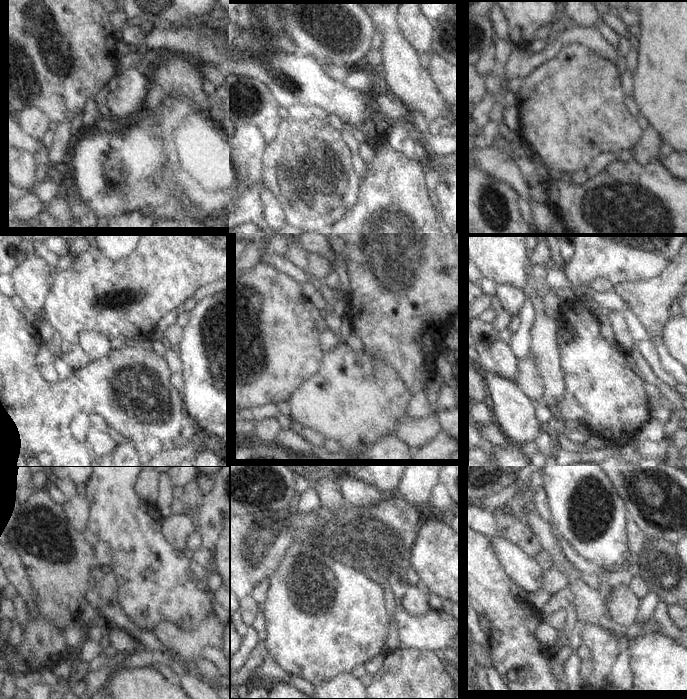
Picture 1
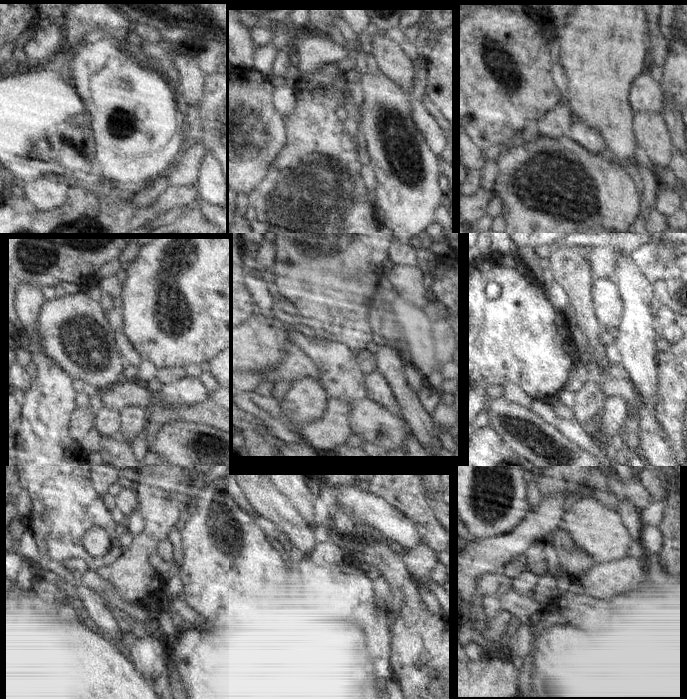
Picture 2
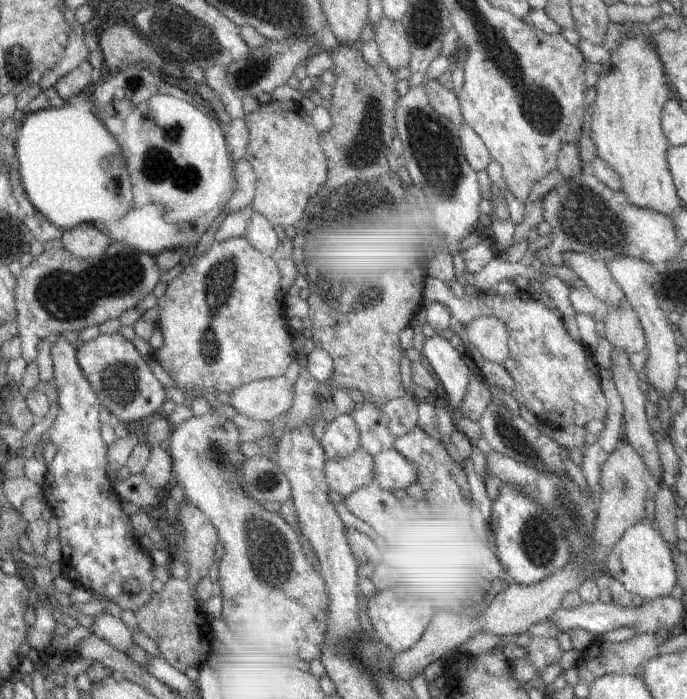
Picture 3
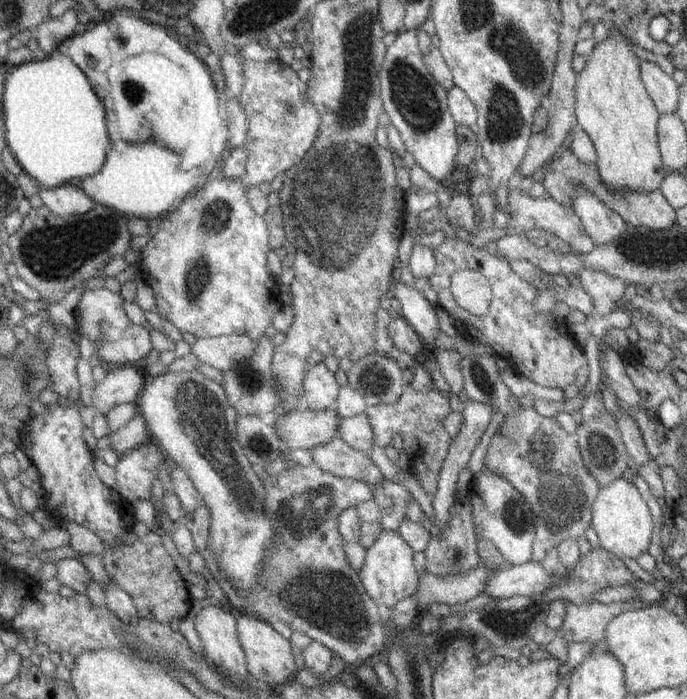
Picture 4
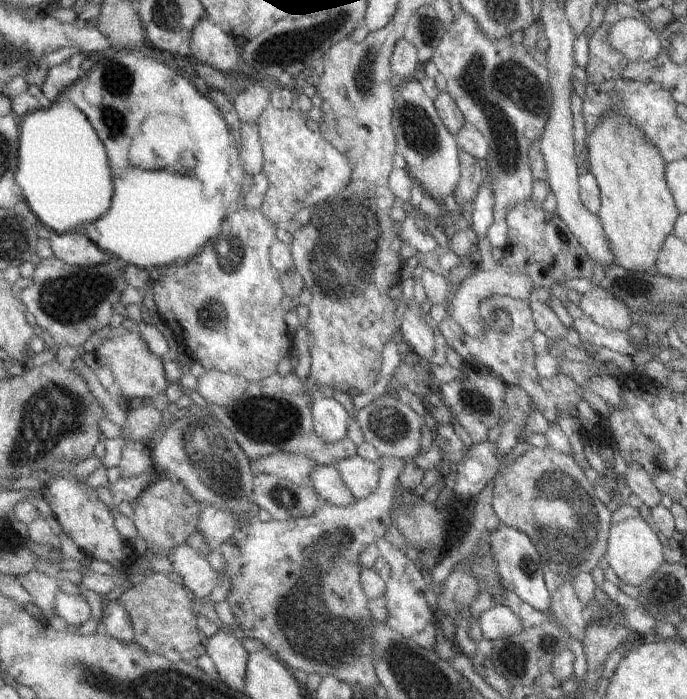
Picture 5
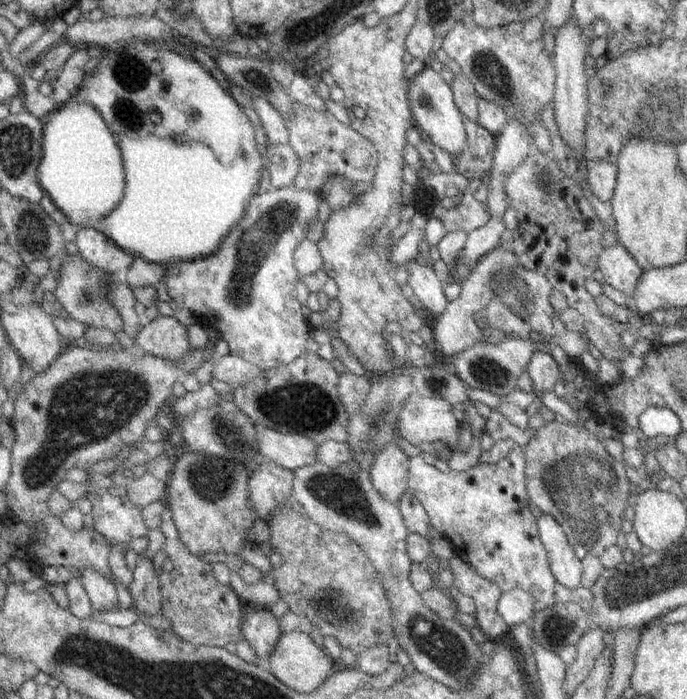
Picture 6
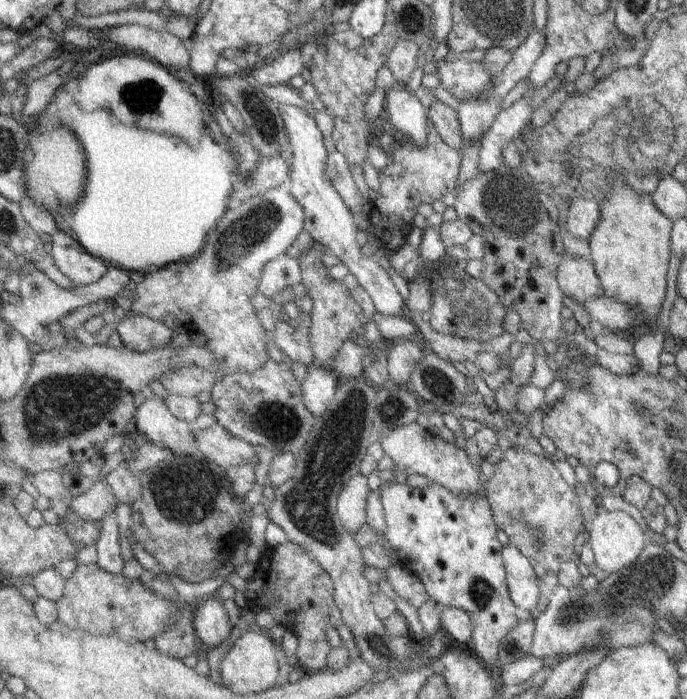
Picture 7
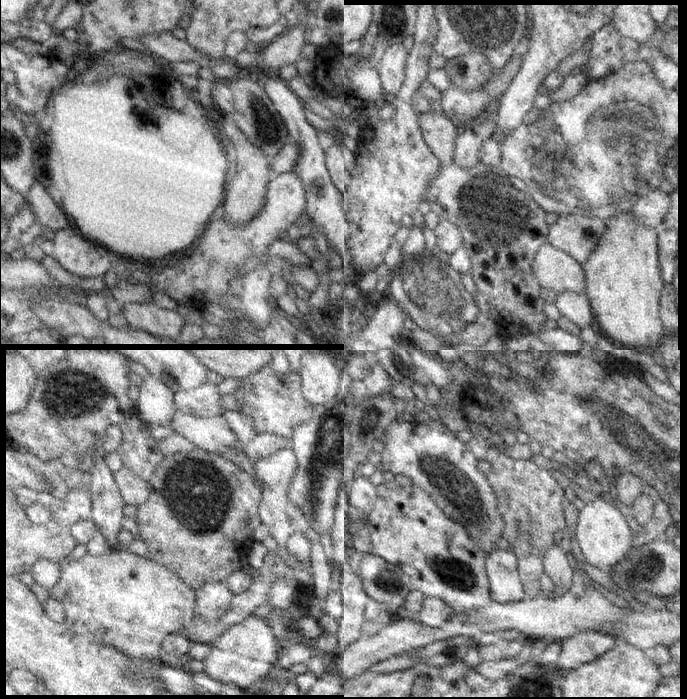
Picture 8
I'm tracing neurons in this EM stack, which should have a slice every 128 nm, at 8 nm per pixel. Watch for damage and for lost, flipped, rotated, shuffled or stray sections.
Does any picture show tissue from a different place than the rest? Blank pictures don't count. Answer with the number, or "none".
none

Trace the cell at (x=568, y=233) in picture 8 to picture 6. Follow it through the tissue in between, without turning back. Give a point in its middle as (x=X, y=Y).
(x=602, y=176)

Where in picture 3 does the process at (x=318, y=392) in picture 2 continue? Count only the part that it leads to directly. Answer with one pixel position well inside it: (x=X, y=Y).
(x=341, y=437)

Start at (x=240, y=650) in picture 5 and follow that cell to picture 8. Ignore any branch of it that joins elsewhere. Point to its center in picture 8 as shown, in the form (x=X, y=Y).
(x=213, y=600)

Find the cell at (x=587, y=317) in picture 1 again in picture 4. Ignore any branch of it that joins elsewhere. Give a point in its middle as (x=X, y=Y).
(x=538, y=348)

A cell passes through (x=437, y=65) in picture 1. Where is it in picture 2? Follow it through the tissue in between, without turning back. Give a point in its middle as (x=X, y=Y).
(x=390, y=61)

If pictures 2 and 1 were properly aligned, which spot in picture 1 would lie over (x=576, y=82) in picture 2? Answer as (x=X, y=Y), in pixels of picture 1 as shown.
(x=646, y=115)

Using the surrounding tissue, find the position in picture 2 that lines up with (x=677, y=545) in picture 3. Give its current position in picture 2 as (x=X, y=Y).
(x=624, y=510)

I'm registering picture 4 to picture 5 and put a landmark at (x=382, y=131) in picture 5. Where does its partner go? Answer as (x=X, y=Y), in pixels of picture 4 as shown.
(x=370, y=90)

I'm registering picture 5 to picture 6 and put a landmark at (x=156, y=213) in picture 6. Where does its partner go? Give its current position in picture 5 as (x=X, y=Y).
(x=133, y=221)

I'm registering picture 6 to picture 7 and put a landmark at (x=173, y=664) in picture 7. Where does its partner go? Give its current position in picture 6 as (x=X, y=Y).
(x=212, y=654)

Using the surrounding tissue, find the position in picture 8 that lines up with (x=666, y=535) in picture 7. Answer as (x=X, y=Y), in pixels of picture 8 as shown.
(x=659, y=532)

